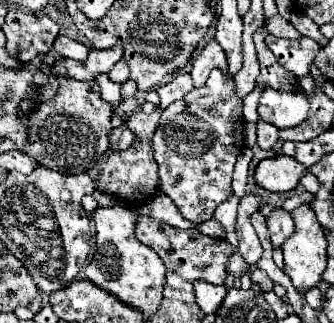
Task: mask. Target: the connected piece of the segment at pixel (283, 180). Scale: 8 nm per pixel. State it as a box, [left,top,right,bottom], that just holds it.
[256,154,308,192]

